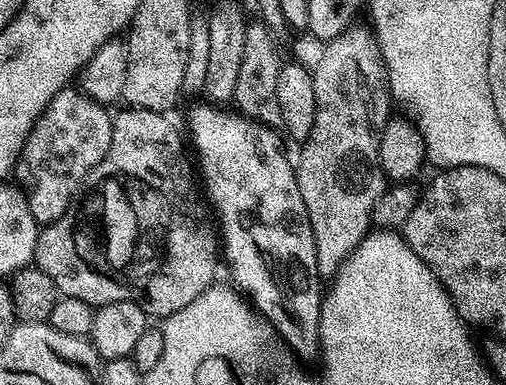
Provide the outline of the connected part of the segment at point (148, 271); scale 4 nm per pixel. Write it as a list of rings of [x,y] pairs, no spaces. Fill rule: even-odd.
[[[130,106],[125,109],[113,115],[112,144],[108,144],[108,152],[104,152],[104,160],[100,160],[100,164],[96,164],[96,168],[92,168],[92,172],[82,181],[78,193],[74,195],[74,200],[64,212],[64,216],[60,216],[55,222],[43,225],[39,229],[34,262],[38,269],[52,276],[52,284],[56,284],[59,295],[84,300],[89,306],[95,308],[107,306],[113,302],[136,302],[147,316],[154,317],[155,314],[158,320],[164,320],[172,312],[180,312],[184,304],[192,304],[192,300],[196,300],[196,296],[200,296],[200,292],[204,292],[215,281],[214,273],[218,270],[218,262],[220,266],[220,238],[216,233],[215,223],[204,205],[204,198],[200,193],[191,159],[190,162],[186,159],[182,138],[178,135],[177,128],[166,119],[169,117],[156,110],[142,110],[139,106]]]

